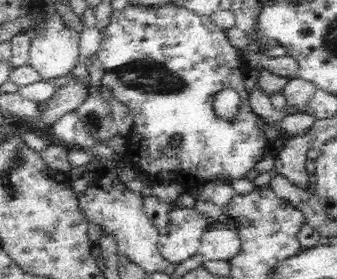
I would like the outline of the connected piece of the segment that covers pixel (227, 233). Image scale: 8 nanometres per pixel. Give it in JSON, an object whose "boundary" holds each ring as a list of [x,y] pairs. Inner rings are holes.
{"boundary":[[[213,224],[201,236],[198,253],[204,261],[229,261],[238,252],[240,245],[241,240],[234,226]]]}

